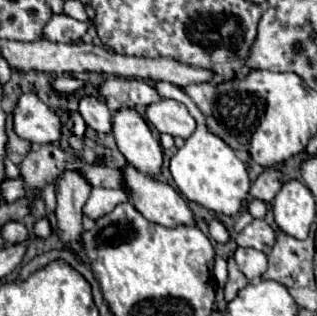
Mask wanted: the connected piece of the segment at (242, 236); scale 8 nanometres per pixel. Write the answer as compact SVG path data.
M253 219L239 235L237 235L237 245L239 247L251 247L263 253L271 253L273 243L275 243L275 231L265 219Z

